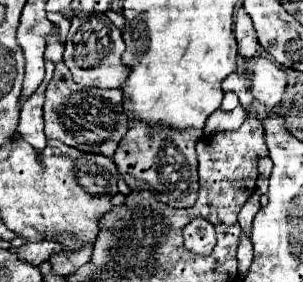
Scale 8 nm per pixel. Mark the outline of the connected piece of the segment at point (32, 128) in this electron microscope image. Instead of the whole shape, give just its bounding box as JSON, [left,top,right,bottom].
[18,62,54,152]

